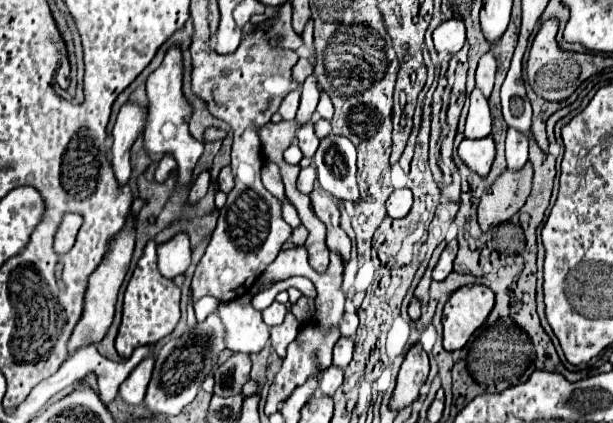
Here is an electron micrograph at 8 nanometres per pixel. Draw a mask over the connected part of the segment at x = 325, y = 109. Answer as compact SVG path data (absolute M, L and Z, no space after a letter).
M320 91L320 103L318 103L318 109L316 109L316 113L320 115L320 117L324 117L324 119L332 119L332 101L330 101L330 97L324 93L324 91Z

